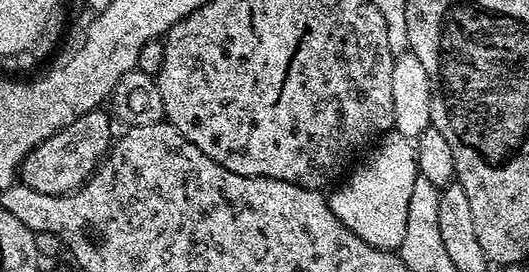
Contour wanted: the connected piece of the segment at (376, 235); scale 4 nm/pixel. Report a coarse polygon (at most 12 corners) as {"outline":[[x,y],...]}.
{"outline":[[387,132],[327,205],[382,252],[405,238],[413,141]]}

